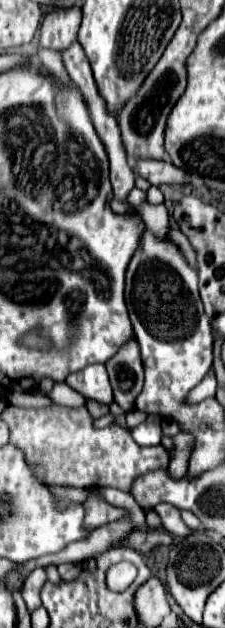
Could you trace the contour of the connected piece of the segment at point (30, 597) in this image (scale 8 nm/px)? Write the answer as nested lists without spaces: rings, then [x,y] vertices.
[[[35,568],[35,570],[27,576],[25,586],[23,586],[23,598],[25,598],[25,602],[27,602],[29,612],[33,612],[35,608],[41,606],[39,592],[41,592],[45,580],[47,580],[47,576],[45,576],[45,570],[43,570],[43,568]]]

